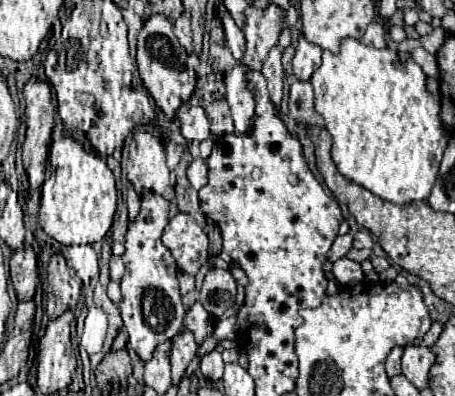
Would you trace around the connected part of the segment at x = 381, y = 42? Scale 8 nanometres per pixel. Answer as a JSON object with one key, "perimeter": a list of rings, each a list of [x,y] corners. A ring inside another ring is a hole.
{"perimeter":[[[372,22],[364,36],[360,38],[360,42],[364,42],[366,46],[374,46],[374,48],[386,48],[386,36],[384,36],[384,28],[378,24],[378,22]]]}

